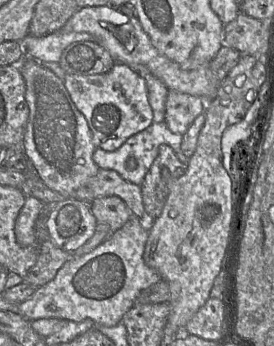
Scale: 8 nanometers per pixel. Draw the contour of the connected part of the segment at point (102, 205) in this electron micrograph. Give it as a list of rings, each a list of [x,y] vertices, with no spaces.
[[[105,196],[94,199],[90,210],[97,223],[109,225],[113,232],[119,230],[133,216],[125,202],[117,196]]]

